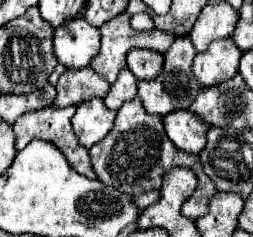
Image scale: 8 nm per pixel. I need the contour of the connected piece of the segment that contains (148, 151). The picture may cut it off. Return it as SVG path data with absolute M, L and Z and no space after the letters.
M134 98L134 100L122 104L122 108L116 114L114 128L108 132L108 136L104 136L104 140L96 142L90 148L90 158L92 158L92 168L94 168L96 176L104 184L114 186L120 192L134 194L134 196L158 188L164 182L164 176L168 174L168 170L172 170L172 168L182 166L182 168L192 170L198 178L194 196L190 196L188 206L186 206L186 216L192 220L196 220L208 212L208 204L214 198L214 194L218 192L216 186L212 184L212 180L208 180L208 176L204 174L198 156L180 152L180 148L176 148L168 140L164 126L162 126L162 116L148 114L144 110L140 98Z

